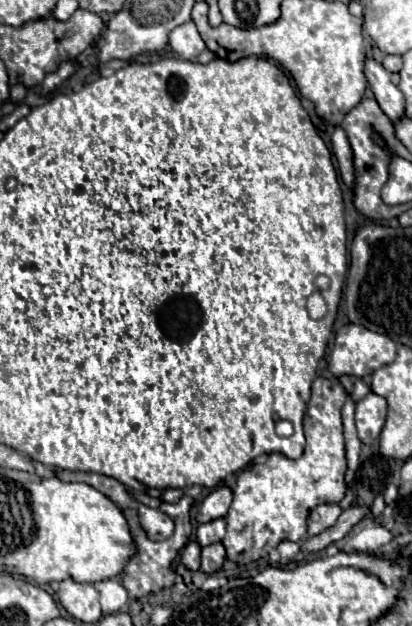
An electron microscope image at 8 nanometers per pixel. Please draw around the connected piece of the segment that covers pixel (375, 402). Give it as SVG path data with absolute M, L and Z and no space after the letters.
M370 392L364 400L358 402L358 408L356 408L358 438L364 444L372 444L374 440L378 440L380 430L384 428L384 418L386 418L384 398Z

